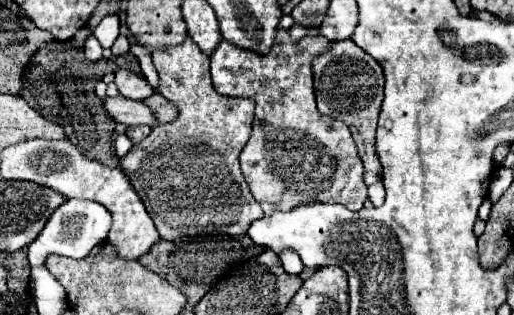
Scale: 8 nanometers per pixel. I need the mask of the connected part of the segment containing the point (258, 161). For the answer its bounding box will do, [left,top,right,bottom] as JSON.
[211,28,367,214]

